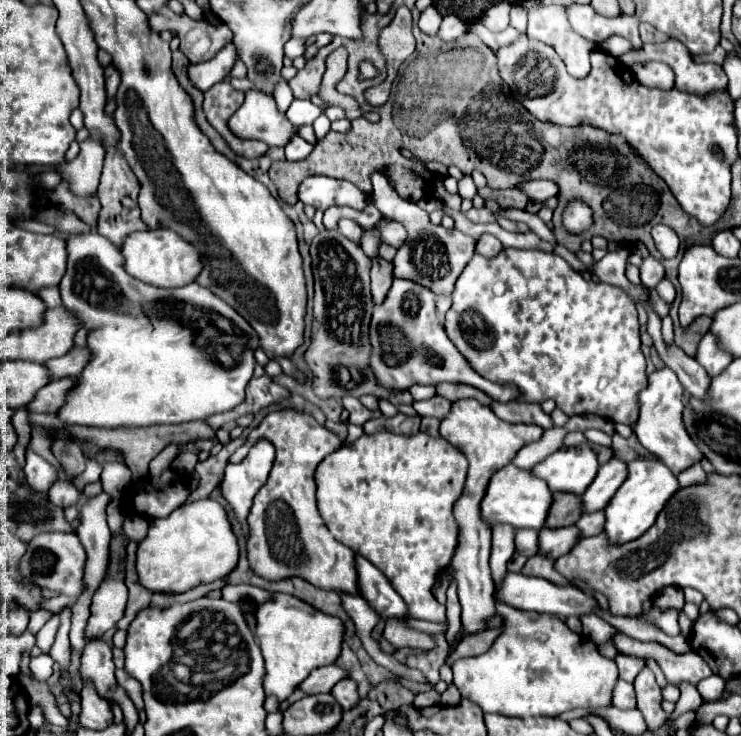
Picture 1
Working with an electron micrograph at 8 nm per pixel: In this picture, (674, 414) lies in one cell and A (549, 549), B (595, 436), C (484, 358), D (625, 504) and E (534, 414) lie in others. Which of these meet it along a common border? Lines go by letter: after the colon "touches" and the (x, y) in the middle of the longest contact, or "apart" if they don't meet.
A: apart
B: apart
C: touches (639, 402)
D: touches (665, 465)
E: apart

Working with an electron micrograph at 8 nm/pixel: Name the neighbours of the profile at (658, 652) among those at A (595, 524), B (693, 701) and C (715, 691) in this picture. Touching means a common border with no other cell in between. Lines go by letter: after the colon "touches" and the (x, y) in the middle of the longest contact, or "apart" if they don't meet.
A: apart
B: touches (687, 682)
C: touches (703, 679)

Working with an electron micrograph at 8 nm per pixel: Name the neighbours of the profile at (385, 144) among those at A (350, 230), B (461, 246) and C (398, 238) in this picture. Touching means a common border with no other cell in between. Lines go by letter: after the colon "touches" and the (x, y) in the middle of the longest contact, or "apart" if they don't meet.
A: apart
B: touches (371, 174)
C: apart

